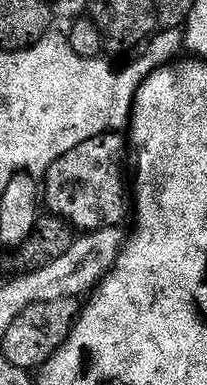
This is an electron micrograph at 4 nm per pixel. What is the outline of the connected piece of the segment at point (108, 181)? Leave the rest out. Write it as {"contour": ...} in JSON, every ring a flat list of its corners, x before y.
{"contour":[[107,133,92,137,76,149,64,153,46,171,40,187,40,199,51,216,69,224,75,232,89,233,99,231,101,227,116,227,128,213,128,203,122,197,122,183,114,179,114,162,124,151,124,139,121,134]]}

